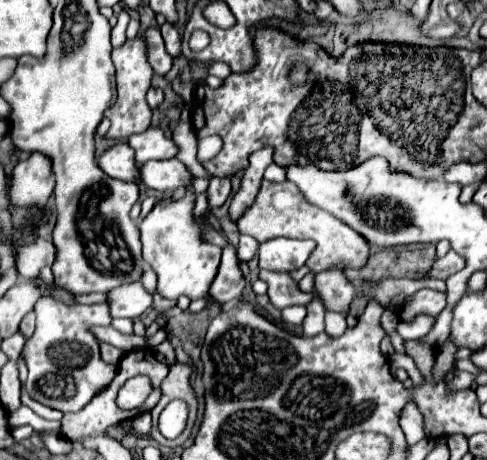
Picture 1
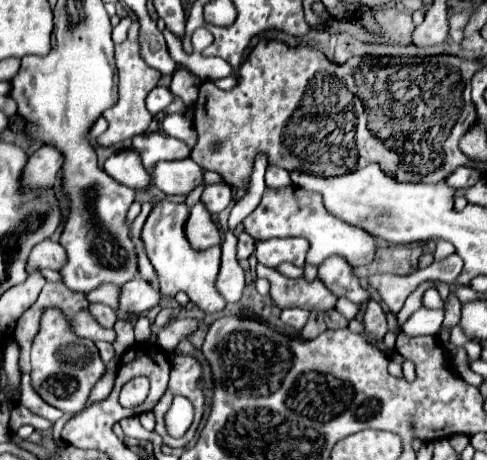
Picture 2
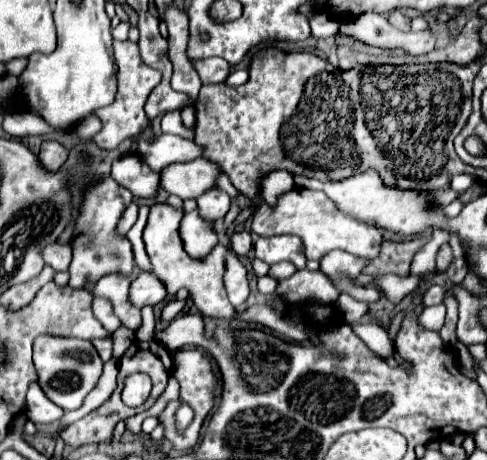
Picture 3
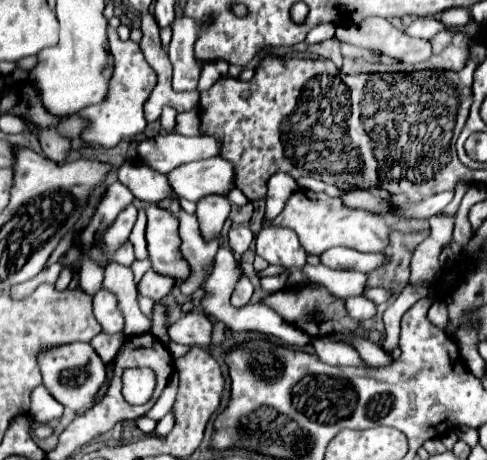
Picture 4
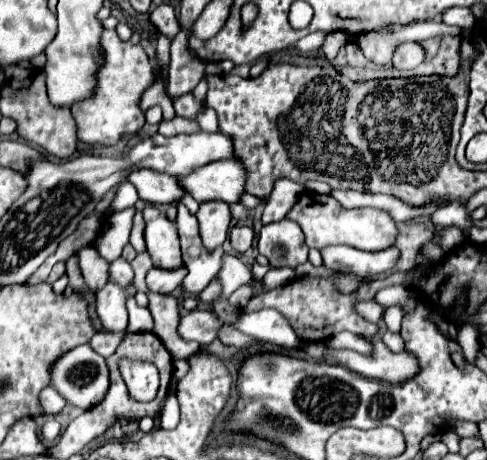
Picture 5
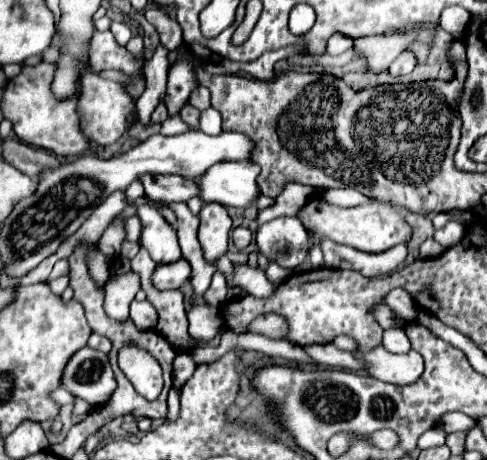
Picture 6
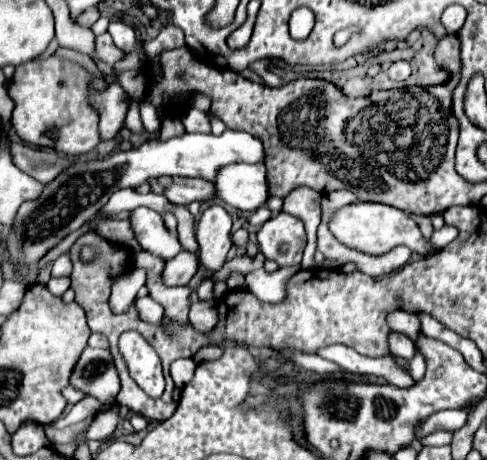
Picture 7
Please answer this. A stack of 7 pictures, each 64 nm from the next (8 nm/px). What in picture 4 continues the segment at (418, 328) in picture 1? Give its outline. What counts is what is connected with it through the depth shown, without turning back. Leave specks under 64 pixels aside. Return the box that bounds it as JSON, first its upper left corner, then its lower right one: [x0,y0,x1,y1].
[428,300,448,328]

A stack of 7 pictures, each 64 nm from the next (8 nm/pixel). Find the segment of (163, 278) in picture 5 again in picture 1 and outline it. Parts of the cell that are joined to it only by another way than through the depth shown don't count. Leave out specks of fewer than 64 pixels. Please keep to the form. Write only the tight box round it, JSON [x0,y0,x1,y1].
[108,282,152,318]

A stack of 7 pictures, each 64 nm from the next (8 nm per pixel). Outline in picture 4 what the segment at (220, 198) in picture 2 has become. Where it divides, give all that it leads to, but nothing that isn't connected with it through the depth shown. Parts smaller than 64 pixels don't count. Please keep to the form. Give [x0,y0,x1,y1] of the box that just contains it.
[196,196,230,242]

